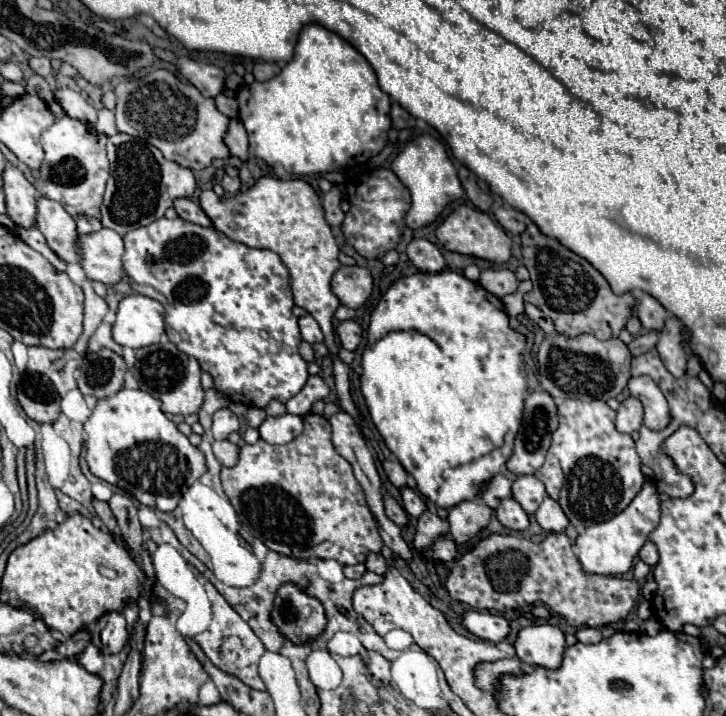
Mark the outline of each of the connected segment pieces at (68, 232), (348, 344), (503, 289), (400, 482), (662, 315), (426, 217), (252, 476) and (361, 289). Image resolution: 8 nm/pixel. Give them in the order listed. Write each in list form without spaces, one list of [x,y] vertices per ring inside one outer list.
[[[40,197],[36,223],[38,223],[40,231],[44,233],[48,245],[60,259],[64,259],[66,263],[80,261],[76,247],[74,247],[74,241],[78,237],[76,223],[74,223],[72,215],[62,209],[62,205],[58,205],[56,201],[50,201],[46,197]]]
[[[340,321],[336,325],[336,335],[338,335],[344,349],[354,351],[362,339],[362,327],[354,321]]]
[[[490,267],[490,269],[484,269],[480,275],[480,285],[496,297],[504,297],[508,293],[514,293],[518,289],[518,283],[520,281],[516,279],[516,275],[506,267],[502,267],[502,269]]]
[[[384,461],[384,471],[386,471],[386,477],[388,481],[394,485],[394,487],[404,487],[406,485],[406,471],[400,463],[392,463],[392,461]]]
[[[644,293],[640,305],[638,305],[638,319],[642,321],[642,327],[644,329],[654,329],[654,331],[660,331],[664,327],[664,321],[668,317],[668,311],[650,295],[650,293]]]
[[[420,135],[420,137],[412,139],[398,153],[398,157],[392,161],[392,171],[408,187],[408,191],[412,195],[412,207],[406,213],[406,225],[410,229],[430,225],[432,221],[436,221],[436,217],[440,215],[440,211],[448,203],[452,203],[452,201],[456,201],[464,195],[464,189],[460,185],[456,167],[450,161],[450,157],[446,153],[446,147],[432,135]]]
[[[316,413],[304,415],[304,433],[286,445],[270,445],[258,441],[240,447],[236,467],[222,469],[222,487],[242,525],[268,549],[296,559],[336,559],[340,565],[364,563],[368,551],[380,553],[384,547],[374,517],[366,505],[364,491],[352,473],[352,465],[332,449],[332,427],[328,419]]]
[[[342,265],[332,277],[332,293],[342,305],[358,309],[372,293],[372,277],[364,267]]]

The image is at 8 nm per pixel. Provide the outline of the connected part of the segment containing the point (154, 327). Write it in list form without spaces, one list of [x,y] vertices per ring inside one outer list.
[[[140,293],[126,295],[116,313],[114,341],[124,347],[146,347],[160,341],[164,333],[164,307]]]

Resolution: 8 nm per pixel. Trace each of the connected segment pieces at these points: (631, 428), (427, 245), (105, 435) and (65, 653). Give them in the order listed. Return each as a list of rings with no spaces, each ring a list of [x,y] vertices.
[[[628,397],[620,403],[616,413],[616,429],[622,433],[634,433],[642,425],[642,403],[636,397]]]
[[[412,239],[408,243],[408,259],[420,269],[420,271],[428,271],[428,273],[436,273],[444,269],[444,257],[440,253],[440,249],[430,243],[428,239]]]
[[[122,389],[114,397],[100,399],[84,423],[84,431],[90,471],[110,485],[120,487],[142,505],[160,511],[174,511],[184,487],[208,471],[204,453],[166,417],[160,401],[142,389]]]
[[[80,631],[76,633],[74,637],[70,637],[66,643],[58,643],[56,645],[56,653],[62,657],[62,659],[72,659],[76,657],[78,653],[84,651],[84,647],[88,645],[90,637],[88,637],[88,631]]]

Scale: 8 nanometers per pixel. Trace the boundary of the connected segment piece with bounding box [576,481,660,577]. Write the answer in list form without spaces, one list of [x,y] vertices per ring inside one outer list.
[[[646,481],[644,487],[640,489],[640,493],[632,499],[632,503],[622,513],[618,513],[610,521],[590,525],[584,533],[580,533],[576,539],[576,555],[580,559],[584,573],[604,575],[604,577],[606,575],[624,575],[632,567],[640,547],[646,543],[648,535],[656,529],[656,525],[660,521],[658,501],[660,499],[658,499],[656,485],[652,481]]]

